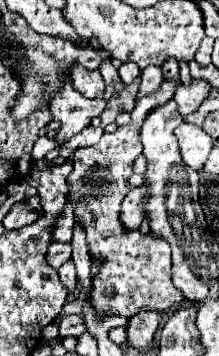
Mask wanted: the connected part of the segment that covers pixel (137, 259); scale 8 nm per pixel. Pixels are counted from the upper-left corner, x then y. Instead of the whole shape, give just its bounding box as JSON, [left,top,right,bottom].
[68,78,184,318]

